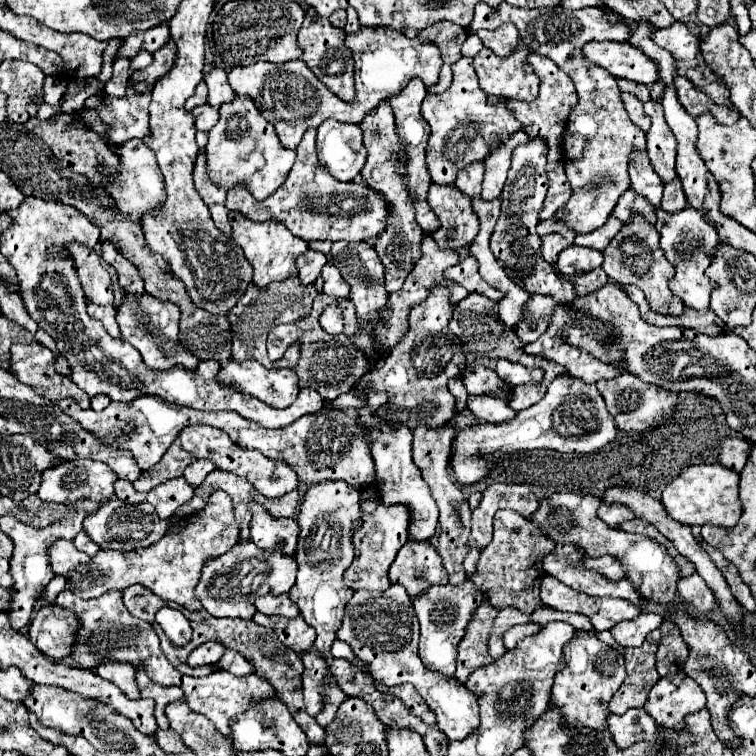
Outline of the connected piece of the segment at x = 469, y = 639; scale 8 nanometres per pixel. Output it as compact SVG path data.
M480 605L474 611L474 615L466 627L466 633L458 645L455 675L460 683L464 683L474 669L494 661L492 657L486 655L486 641L490 635L492 619L496 615L498 615L498 609L494 609L490 605Z

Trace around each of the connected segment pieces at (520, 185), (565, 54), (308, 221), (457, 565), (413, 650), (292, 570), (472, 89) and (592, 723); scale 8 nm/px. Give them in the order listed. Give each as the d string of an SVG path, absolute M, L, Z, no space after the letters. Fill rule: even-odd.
M536 139L536 143L542 149L528 149L526 145L520 145L514 155L512 155L512 169L508 171L508 179L502 191L502 213L498 217L498 223L494 227L494 233L490 237L490 249L494 257L510 271L518 275L518 283L528 291L528 293L546 293L558 299L558 303L568 305L574 301L576 287L570 281L560 279L558 271L542 259L542 239L536 233L542 201L546 197L548 189L548 179L546 179L546 143L542 139Z
M478 3L468 33L480 29L498 29L502 23L514 23L526 47L532 53L552 59L566 75L570 75L578 91L578 107L570 113L564 131L564 167L572 185L570 201L556 211L576 233L588 233L606 223L620 195L630 189L628 163L634 151L646 151L646 137L640 127L630 123L626 109L620 101L616 79L598 65L592 65L582 55L582 45L588 41L626 41L628 27L610 25L600 7L584 7L578 11L552 7L552 9L518 9L502 3L492 9Z
M316 129L304 133L296 153L296 163L284 185L278 187L268 199L256 201L244 185L238 185L228 191L224 203L226 209L240 211L254 221L280 221L290 233L304 241L372 241L386 229L390 207L382 195L364 183L336 181L320 167L316 157Z
M416 427L414 431L414 463L422 471L422 477L426 479L430 493L440 507L440 531L438 531L438 553L444 561L444 569L450 575L450 585L462 585L466 581L466 571L462 567L464 557L468 555L468 539L470 539L470 507L462 493L462 489L450 479L448 473L448 459L450 449L454 441L454 429L452 427Z
M392 585L386 591L356 591L346 605L346 615L344 615L344 621L336 635L338 635L338 639L346 641L352 647L356 657L368 665L368 671L380 683L384 683L388 687L412 683L416 687L416 691L422 695L422 699L426 701L428 709L434 711L436 723L438 723L440 731L444 731L448 735L448 739L464 739L470 731L474 731L478 727L480 717L478 717L478 701L474 699L474 693L470 693L458 681L448 679L436 671L430 671L420 661L420 657L418 657L418 619L412 609L412 599L408 597L408 593L402 585Z
M252 541L236 543L226 555L208 559L202 565L202 575L196 585L196 595L202 607L214 617L242 617L252 619L256 613L254 599L266 593L280 595L288 593L296 581L296 561L282 555L280 551L258 549Z
M462 57L452 65L452 85L444 93L426 95L422 103L422 117L426 117L432 135L426 147L426 165L430 177L438 185L454 185L458 171L470 163L484 163L492 149L500 147L510 135L522 129L514 113L506 109L504 103L492 105L488 93L478 87L478 75L474 71L472 59Z
M576 631L574 639L564 647L566 667L558 671L552 685L552 703L560 707L566 725L590 727L602 731L608 727L608 701L618 691L626 677L624 657L614 647L602 643L596 631Z

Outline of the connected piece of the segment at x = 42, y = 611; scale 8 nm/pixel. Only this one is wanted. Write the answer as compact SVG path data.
M42 605L28 625L28 637L44 655L64 659L70 655L78 625L80 621L68 609L58 605Z

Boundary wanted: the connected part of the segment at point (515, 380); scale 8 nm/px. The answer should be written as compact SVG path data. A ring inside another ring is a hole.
M500 359L498 365L496 365L496 373L498 377L504 379L506 385L510 387L516 387L516 385L524 385L524 383L534 383L534 385L540 385L542 379L544 379L544 371L542 369L528 369L524 365L518 365L518 363L512 363L512 361L506 361L506 359Z

